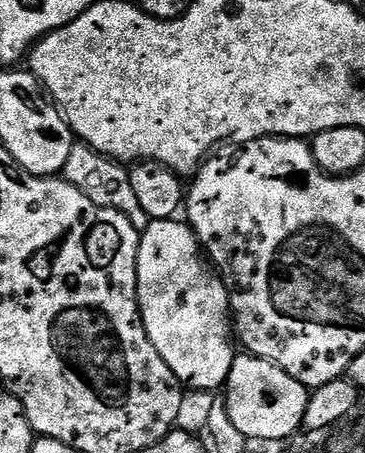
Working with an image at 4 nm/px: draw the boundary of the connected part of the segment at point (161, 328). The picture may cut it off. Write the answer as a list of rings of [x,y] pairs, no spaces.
[[[154,219],[143,228],[138,249],[138,305],[146,333],[158,349],[162,361],[170,365],[174,377],[193,391],[219,392],[227,384],[232,362],[238,354],[234,346],[234,327],[230,322],[228,290],[224,280],[210,266],[196,235],[187,222],[175,219]]]

